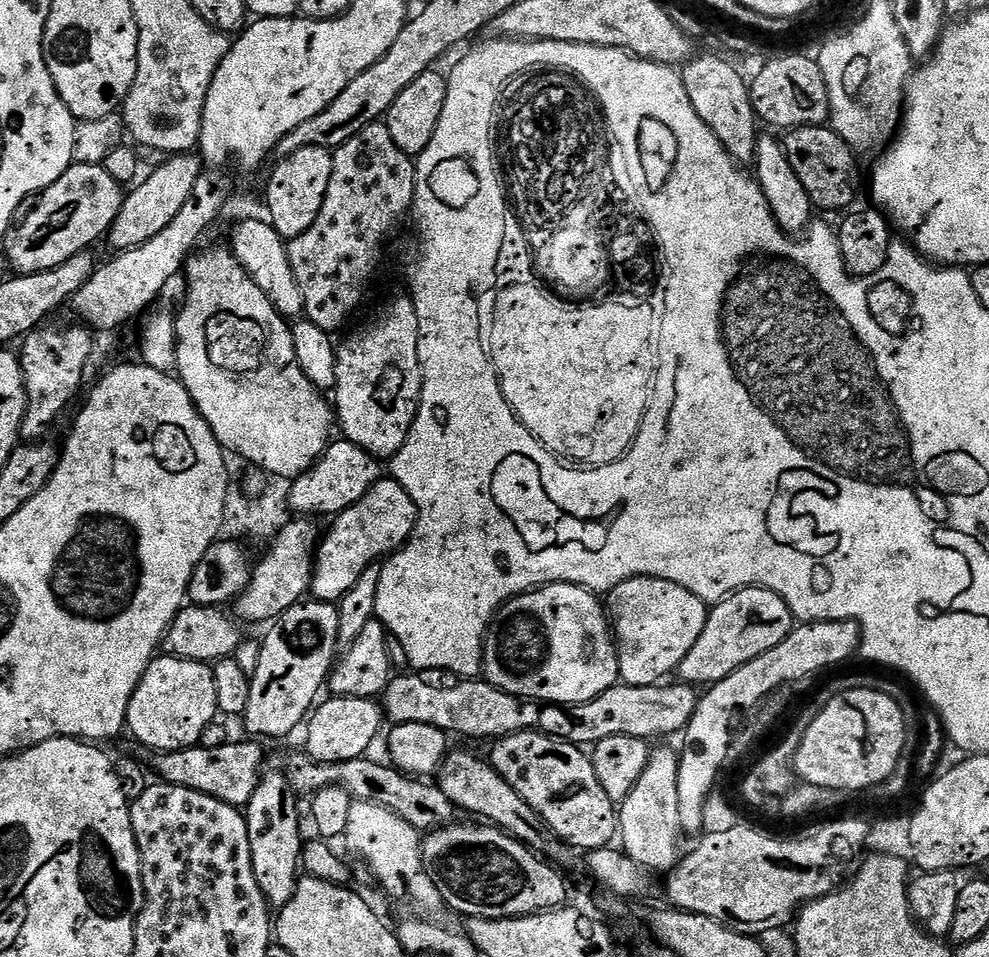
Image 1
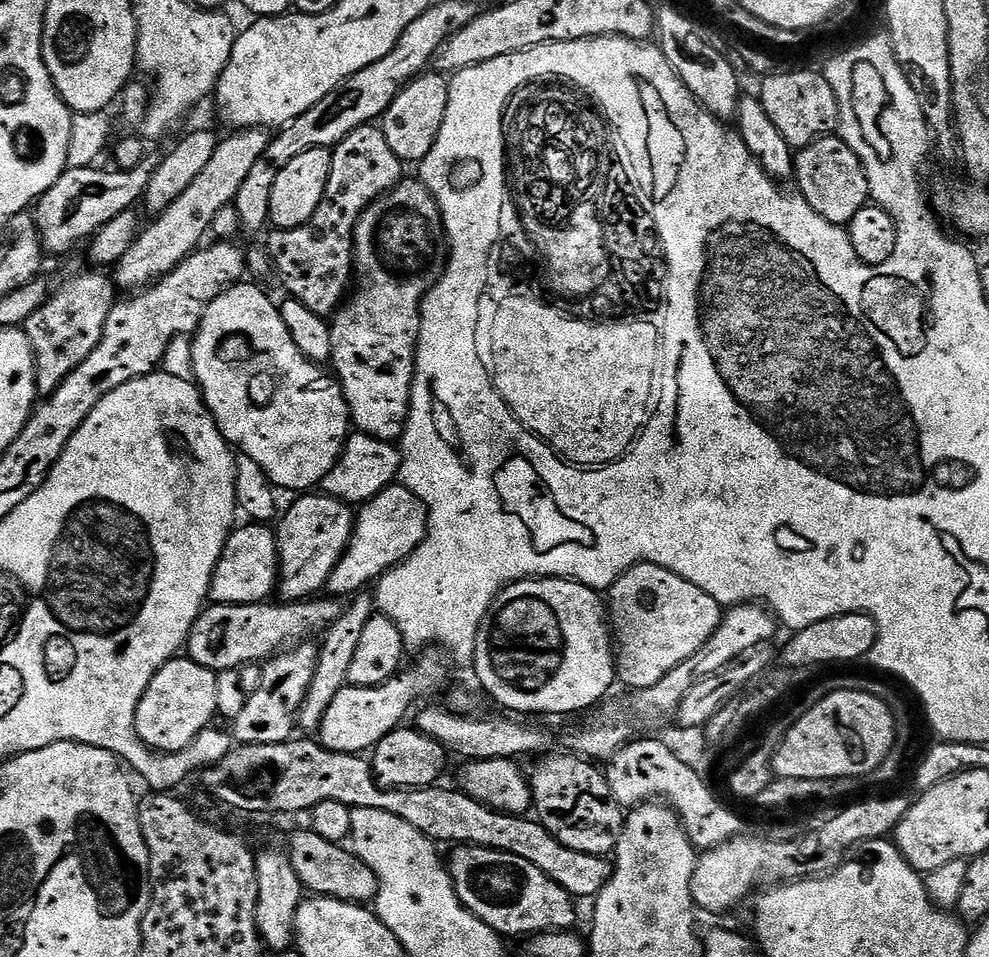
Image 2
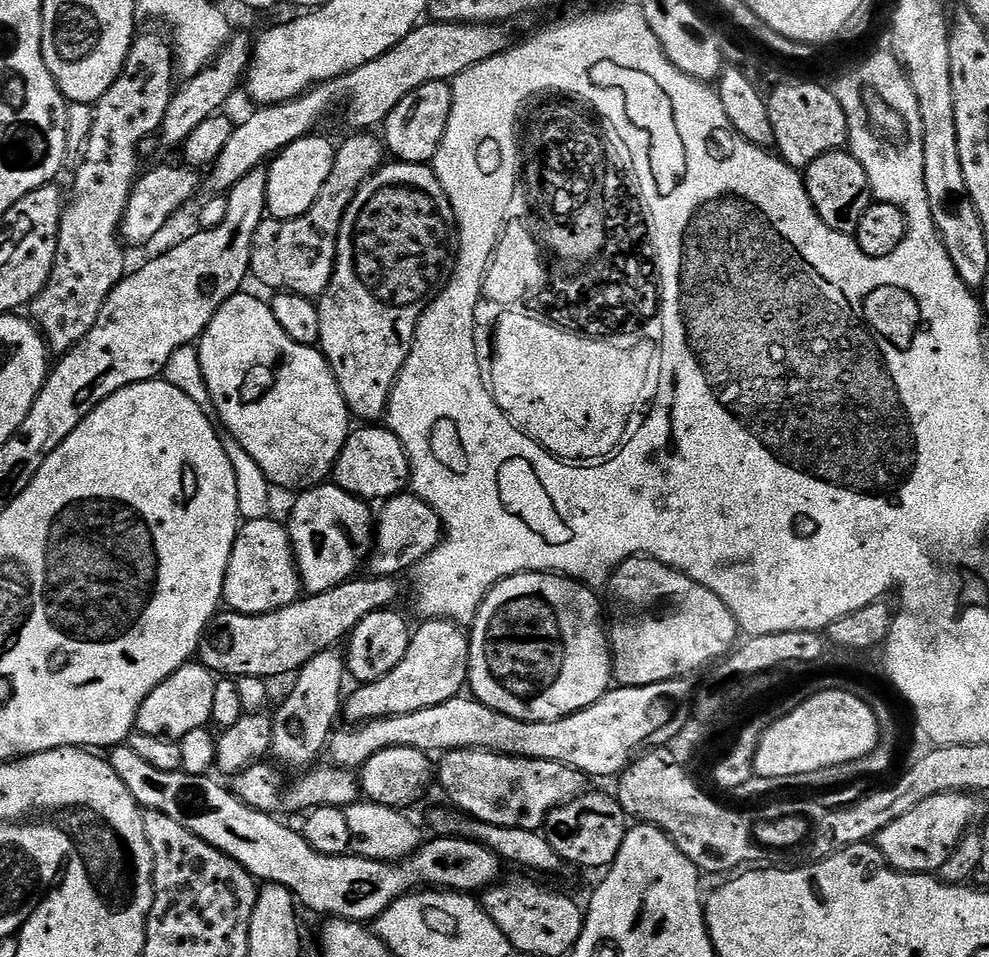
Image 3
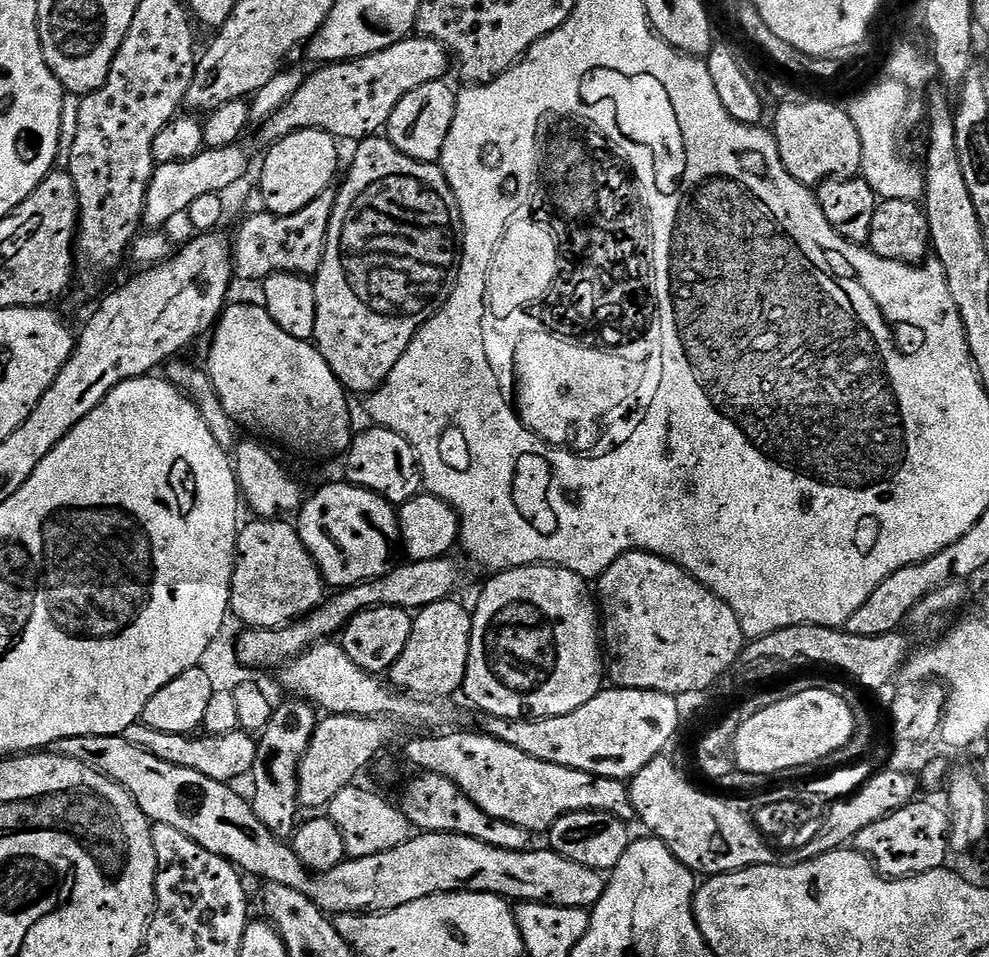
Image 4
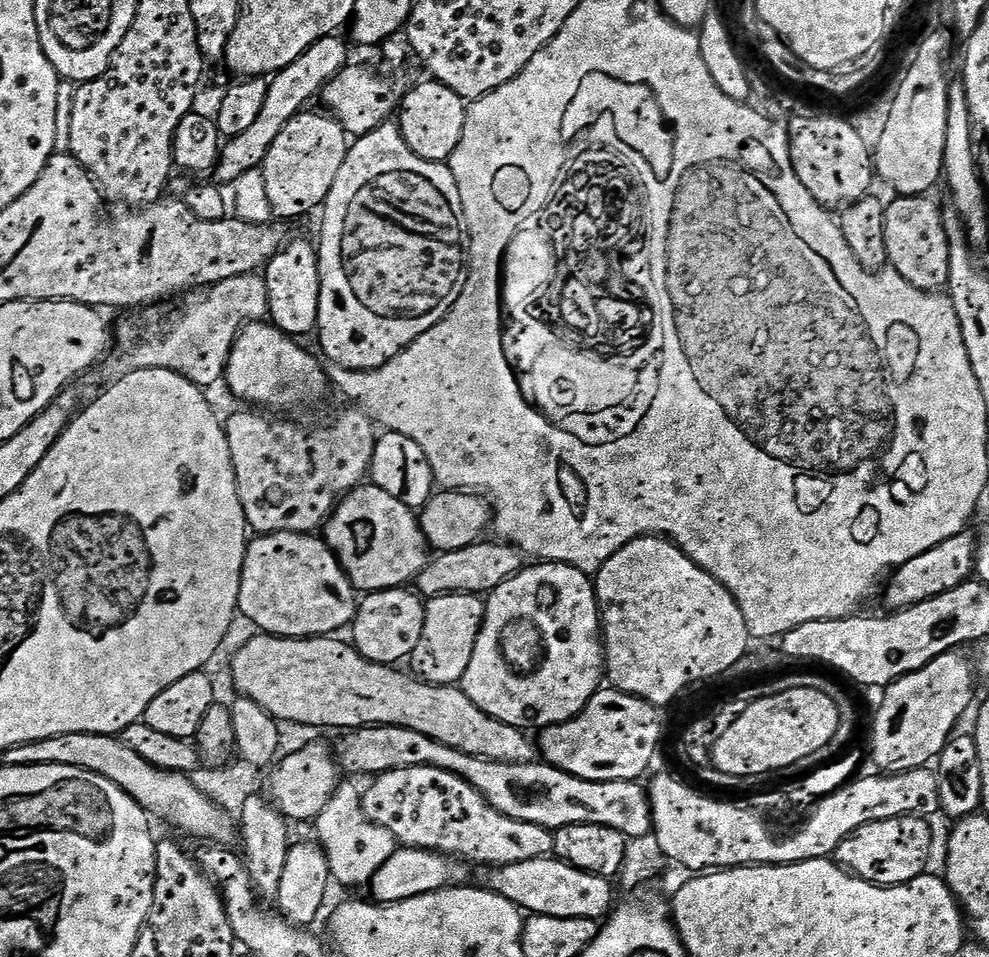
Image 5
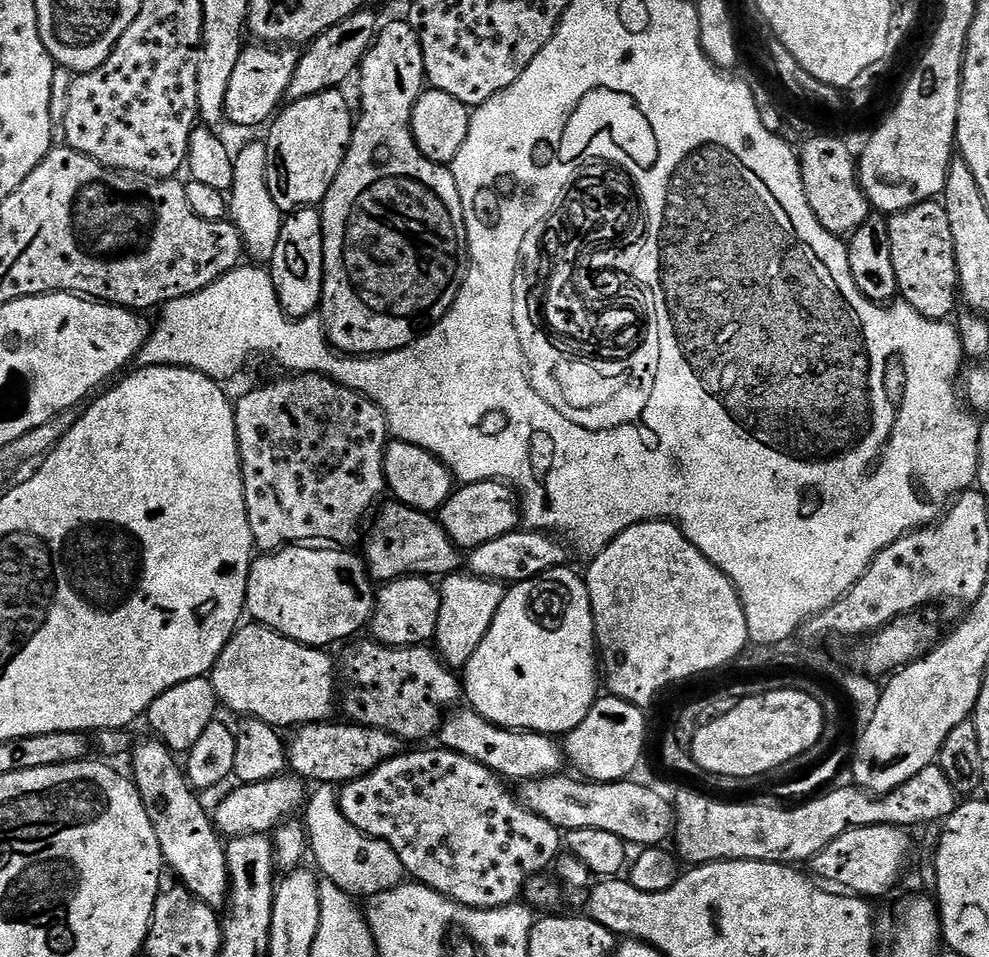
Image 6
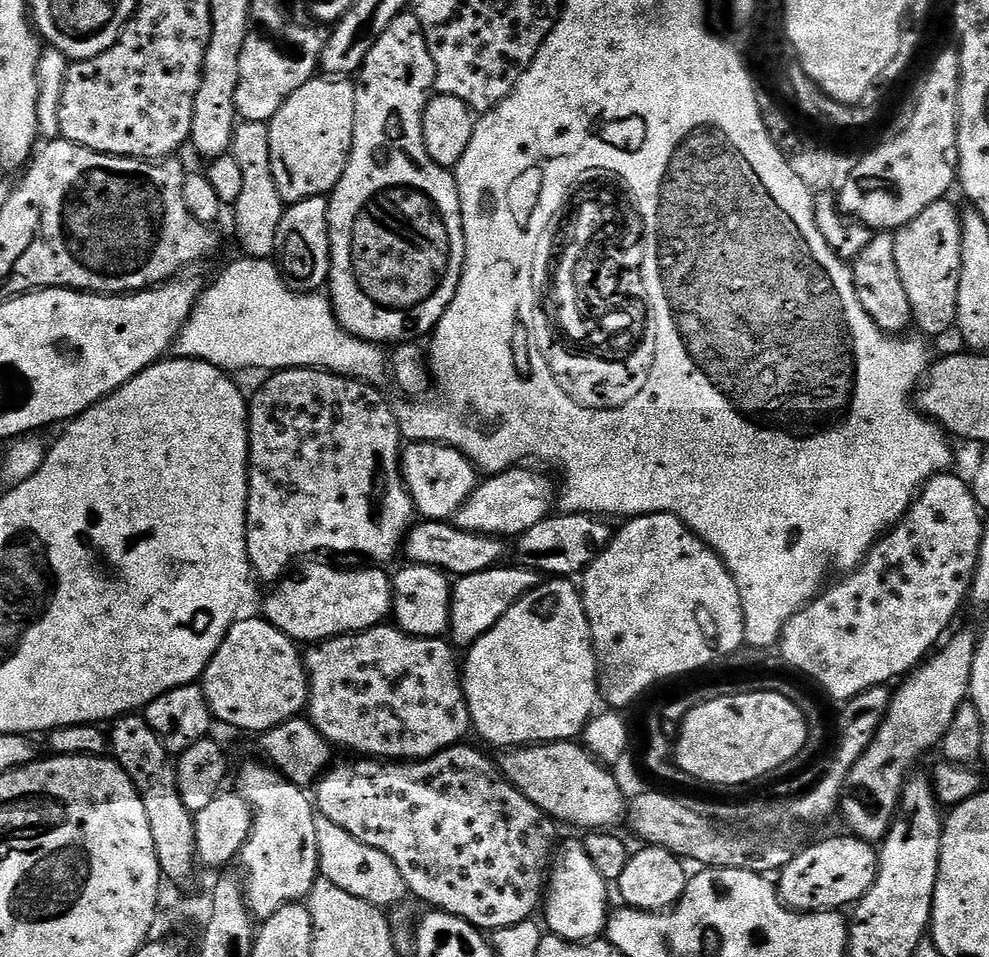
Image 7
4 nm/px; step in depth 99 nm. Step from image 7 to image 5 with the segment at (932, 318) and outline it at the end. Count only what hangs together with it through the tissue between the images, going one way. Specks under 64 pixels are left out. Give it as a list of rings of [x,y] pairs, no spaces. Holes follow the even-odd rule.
[[[931,195],[901,196],[888,200],[886,218],[886,254],[891,271],[902,274],[910,286],[923,292],[947,289],[950,274],[950,244],[946,238],[944,212]]]

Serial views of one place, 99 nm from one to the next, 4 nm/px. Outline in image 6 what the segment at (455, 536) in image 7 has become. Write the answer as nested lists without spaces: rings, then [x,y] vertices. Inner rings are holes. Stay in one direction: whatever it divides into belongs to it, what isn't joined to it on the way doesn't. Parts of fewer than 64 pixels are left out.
[[[391,502],[376,520],[376,529],[364,544],[362,559],[369,576],[376,582],[400,580],[403,576],[443,578],[459,573],[462,568],[462,552],[435,515],[407,508],[399,502]]]

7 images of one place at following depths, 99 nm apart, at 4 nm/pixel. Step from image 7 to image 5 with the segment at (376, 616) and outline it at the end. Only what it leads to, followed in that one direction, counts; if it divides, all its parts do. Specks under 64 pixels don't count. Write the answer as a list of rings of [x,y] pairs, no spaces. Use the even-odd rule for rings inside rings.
[[[266,532],[260,535],[257,535],[255,538],[249,539],[248,549],[246,550],[246,558],[244,559],[244,565],[242,566],[242,586],[238,590],[238,612],[241,617],[245,616],[246,619],[249,620],[250,623],[253,624],[253,629],[259,630],[263,635],[266,636],[285,636],[288,640],[306,640],[310,636],[331,636],[333,634],[340,634],[340,632],[349,627],[351,625],[352,619],[356,617],[356,606],[358,603],[358,593],[355,588],[352,587],[352,583],[350,582],[350,578],[344,571],[342,570],[342,566],[338,562],[338,558],[333,554],[332,551],[328,548],[327,544],[324,543],[323,539],[319,535],[309,534],[307,532]]]

